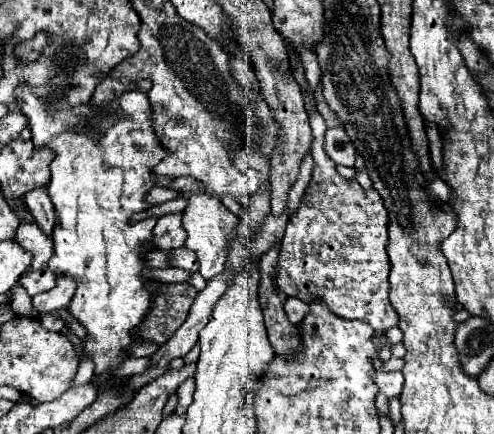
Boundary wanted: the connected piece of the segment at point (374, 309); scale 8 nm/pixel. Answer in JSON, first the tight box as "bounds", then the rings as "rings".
{"bounds":[277,112,399,332],"rings":[[[315,112],[311,118],[309,118],[309,124],[311,124],[311,130],[313,130],[313,148],[311,148],[311,154],[313,154],[313,178],[309,182],[309,190],[305,192],[305,198],[301,198],[301,206],[297,206],[297,214],[293,214],[293,218],[289,218],[289,226],[285,230],[285,236],[281,240],[281,252],[279,252],[279,274],[277,274],[277,286],[287,294],[287,296],[293,296],[293,298],[299,298],[303,302],[313,302],[313,298],[319,298],[323,300],[331,312],[335,312],[337,316],[345,318],[345,320],[363,320],[367,324],[371,324],[375,328],[375,332],[385,332],[389,328],[395,327],[398,325],[399,318],[395,312],[390,300],[389,300],[389,276],[390,272],[390,261],[387,252],[385,252],[385,246],[387,246],[387,226],[389,226],[389,216],[387,216],[387,210],[383,206],[383,200],[381,196],[377,194],[377,190],[365,190],[359,186],[357,180],[347,180],[343,176],[337,174],[335,170],[335,162],[327,158],[325,150],[323,150],[323,136],[325,136],[325,122],[321,118],[319,112]]]}

